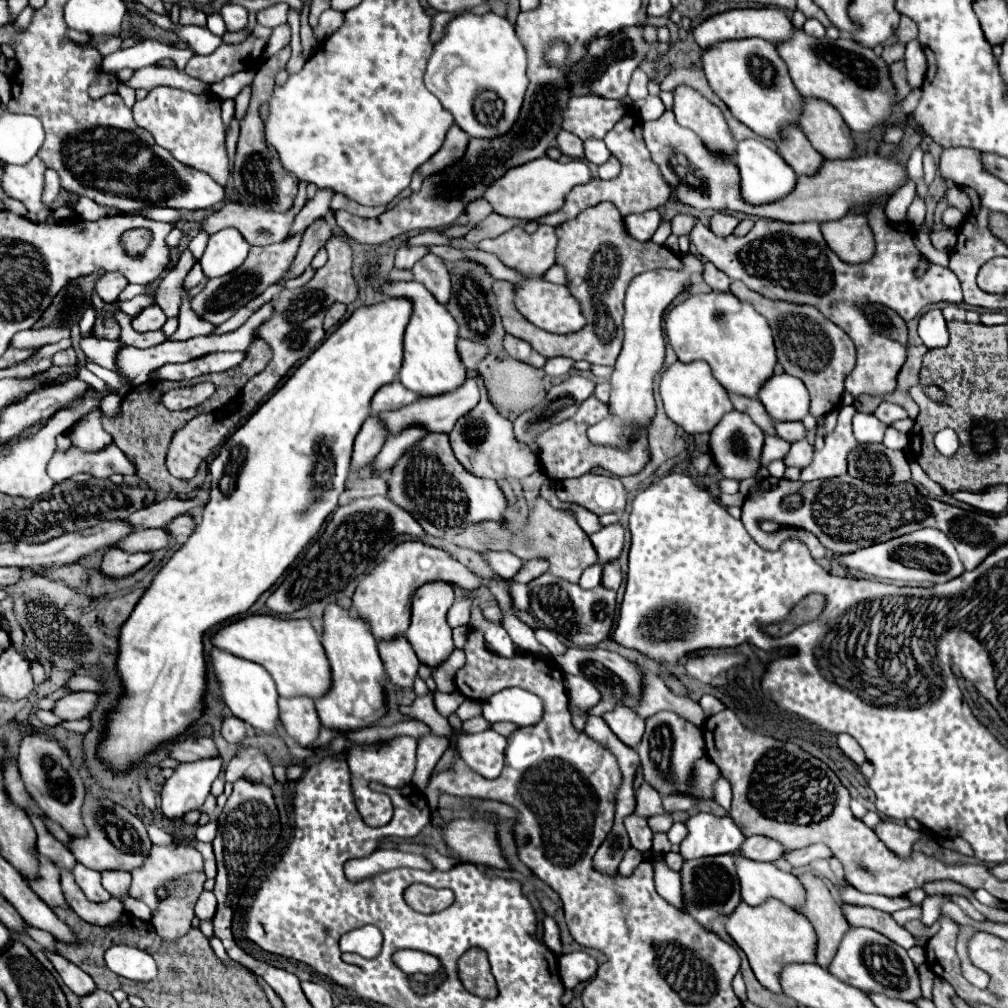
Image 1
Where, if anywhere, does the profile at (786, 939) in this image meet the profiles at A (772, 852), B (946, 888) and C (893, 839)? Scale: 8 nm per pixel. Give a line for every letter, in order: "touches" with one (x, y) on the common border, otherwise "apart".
A: apart
B: apart
C: apart

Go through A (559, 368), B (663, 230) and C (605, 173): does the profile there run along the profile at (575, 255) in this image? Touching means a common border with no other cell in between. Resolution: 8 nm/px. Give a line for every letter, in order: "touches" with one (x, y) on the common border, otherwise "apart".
A: touches (562, 356)
B: touches (657, 243)
C: apart

